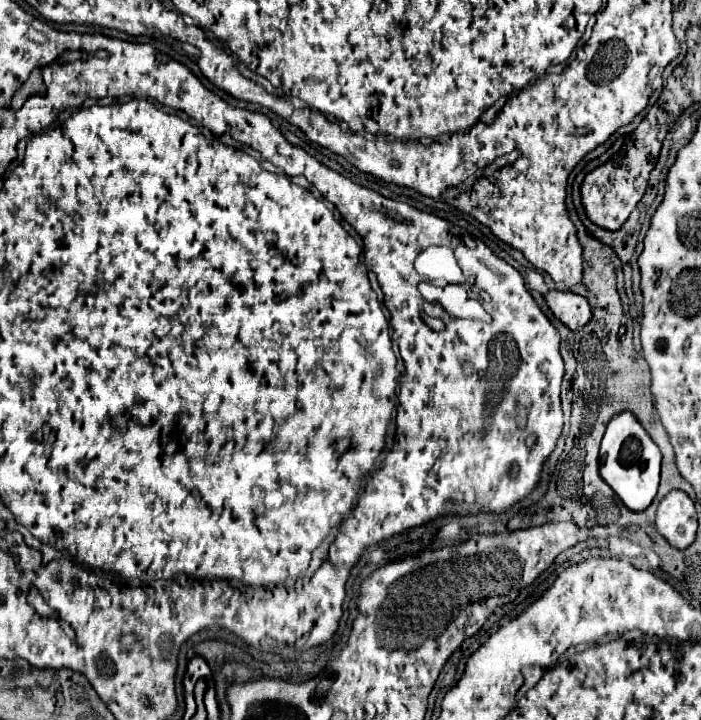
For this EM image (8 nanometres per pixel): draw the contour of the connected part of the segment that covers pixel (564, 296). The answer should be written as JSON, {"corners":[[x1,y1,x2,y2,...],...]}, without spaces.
{"corners":[[549,290,545,294,545,302,551,308,551,312,571,330,577,330,591,320,591,308,587,300,579,294]]}

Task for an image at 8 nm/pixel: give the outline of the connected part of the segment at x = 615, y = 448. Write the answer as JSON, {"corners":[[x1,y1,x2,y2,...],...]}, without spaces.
{"corners":[[631,412,615,414,605,430,601,452,599,452,599,472,601,478,611,486,611,490,621,498,621,502,633,510,643,512,649,508,659,486,659,464,661,452,651,436,643,430,639,420]]}

